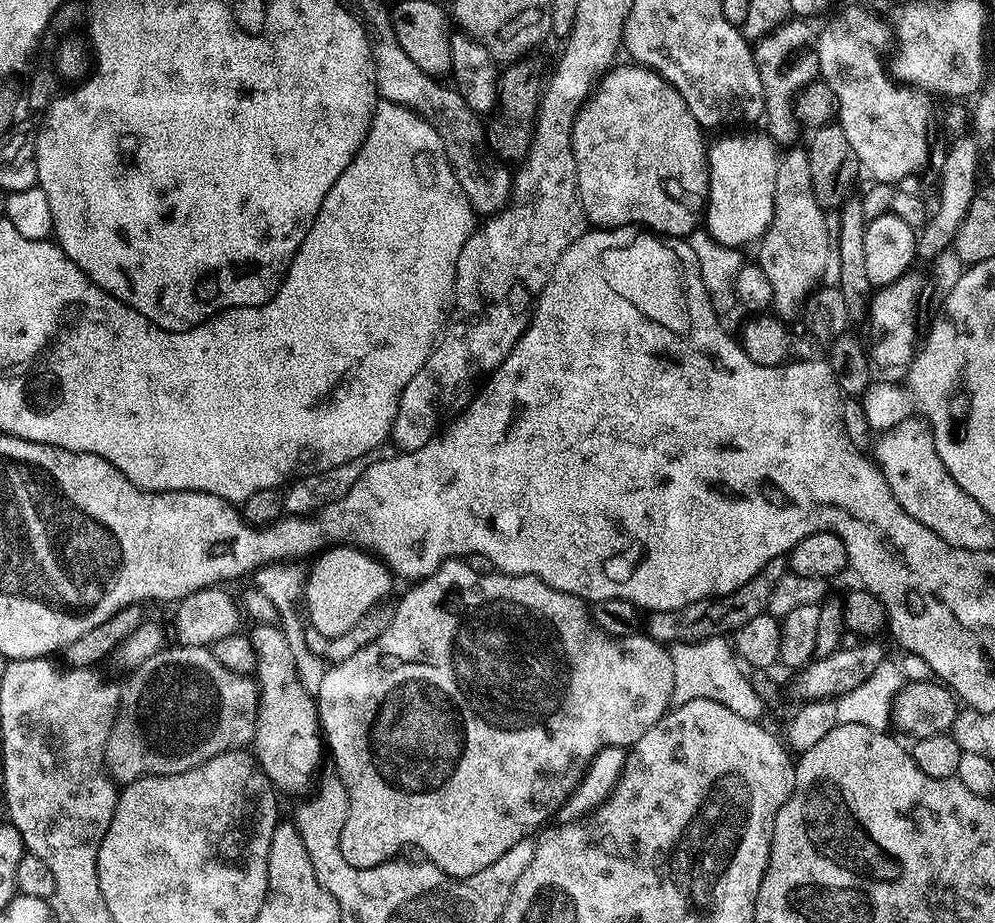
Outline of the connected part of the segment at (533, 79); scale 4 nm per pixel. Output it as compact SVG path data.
M524 58L519 62L512 62L503 69L500 76L500 99L496 111L486 128L486 135L491 148L501 161L523 161L528 154L528 147L532 145L532 129L536 126L536 112L540 109L540 94L542 91L542 76L540 68L534 61Z

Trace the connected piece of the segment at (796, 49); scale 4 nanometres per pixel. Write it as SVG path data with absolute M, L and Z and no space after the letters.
M789 18L754 44L754 55L758 74L762 78L765 101L765 129L773 143L782 148L791 147L799 141L797 138L800 123L796 117L795 99L800 90L820 75L820 59L816 53L818 32L808 24L811 23L804 18Z

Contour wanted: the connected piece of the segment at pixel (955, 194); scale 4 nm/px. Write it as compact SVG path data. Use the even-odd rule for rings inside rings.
M968 136L955 139L951 144L940 166L940 184L938 186L938 208L934 208L924 227L919 231L916 243L916 252L919 259L923 258L930 262L944 248L955 243L957 230L964 221L966 210L978 191L976 184L976 170L978 168L979 147L976 142Z

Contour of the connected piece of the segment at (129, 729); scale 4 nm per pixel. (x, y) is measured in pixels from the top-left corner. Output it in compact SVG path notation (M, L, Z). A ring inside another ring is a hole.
M165 646L159 652L155 652L150 659L142 662L136 668L131 669L128 681L123 681L120 693L120 708L116 712L116 720L112 723L112 729L108 735L108 741L104 747L104 767L109 776L117 785L133 784L143 776L165 776L166 774L182 774L218 754L235 749L237 746L248 746L252 743L252 735L256 732L256 708L260 704L258 685L252 676L234 674L214 658L211 647L190 648L187 646Z

